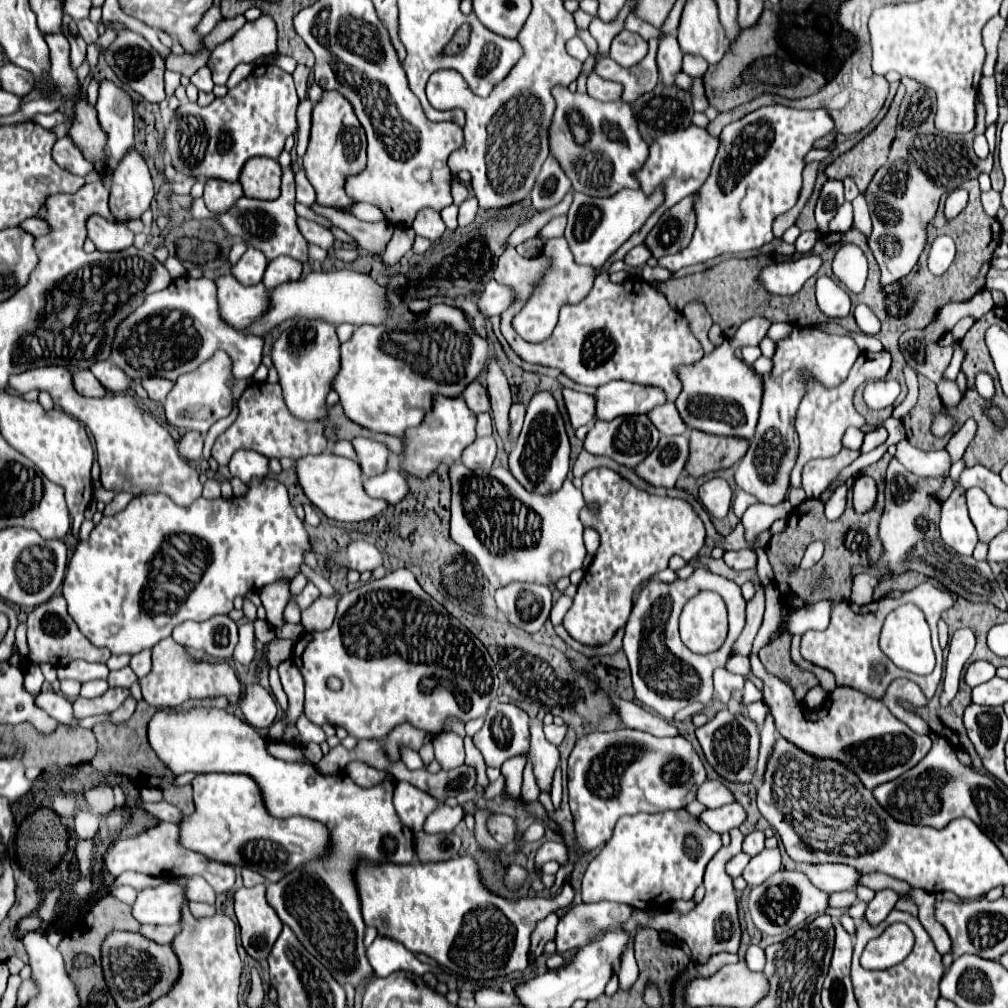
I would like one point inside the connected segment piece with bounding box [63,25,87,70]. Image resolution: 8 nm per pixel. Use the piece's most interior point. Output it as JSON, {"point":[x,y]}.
{"point":[78,47]}

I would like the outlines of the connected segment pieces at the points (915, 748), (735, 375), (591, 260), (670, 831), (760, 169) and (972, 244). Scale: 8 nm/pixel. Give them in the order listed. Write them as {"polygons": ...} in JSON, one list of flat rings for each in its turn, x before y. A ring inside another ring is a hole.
{"polygons":[[[765,583,763,589,767,601,765,619,754,639,749,658,751,672,763,681,763,699,765,703,769,703,775,715,775,725,779,727,779,733,815,757,831,757,843,761,861,777,867,789,875,789,887,781,893,781,911,767,915,767,931,749,929,735,917,735,915,731,911,731,877,699,871,699,869,695,853,687,837,687,833,693,829,693,825,705,819,711,809,711,803,701,793,695,789,683,785,683,783,679,775,679,775,675,769,675,765,671,757,653,761,647,769,645,773,637,781,631,783,603,773,583]],[[729,341,721,343,721,347,705,355,701,361,689,367,679,367,679,379,683,383,683,391,675,403,679,415,691,429,713,435,737,435,745,439,753,437,761,411,763,377,733,355]],[[657,187,653,195,645,195,641,189,621,189,611,197,591,197,585,193,573,193,573,205,569,209,569,221,565,229,565,239,575,255,575,261,581,265,591,265,595,269,603,267,613,251,617,251,633,233,637,233,643,223,653,215,661,203,665,203,665,191]],[[685,809,625,815,617,821,609,843,589,863,581,897,585,903,607,899,643,911,669,907,677,899,693,899,695,889,703,883,707,863,719,849,721,835,709,831]],[[777,103,761,107,761,109,745,115,743,119,729,123,721,133,721,147,715,157,711,175,699,191,697,227,695,227,693,239,687,245,687,249,679,251,677,255,661,257,659,265,667,267,671,271,679,271,681,267,703,263,703,261,709,261,723,253,751,251,751,249,759,249,765,243,773,241,773,231,771,231,773,221,781,213,787,213,791,207,795,207,795,203,799,199,801,183,803,183,801,173,805,169,805,155,813,149,817,139,821,139,833,131,835,131,835,123,825,109,803,111,803,109,791,109,791,107,777,105],[747,151,765,151,765,155,761,159,757,159,749,171,747,171]],[[965,181,965,189,969,191,969,205,951,221,943,215,943,207,939,207,937,219,933,221,931,227,928,227,927,243,921,257,919,257,919,263,913,267,913,271,907,277,889,285,885,291,879,283,879,275,869,275,861,295,851,295,855,305,867,303,875,311,875,315,881,319,881,331,879,331,877,339,883,343,883,347,893,357,893,365,887,373,887,379,895,379,895,381,903,383,903,367,907,363,905,363,901,349,899,349,899,343,897,343,903,331,927,327,927,323,931,323,931,319,939,311,939,307,943,307,947,301,965,301,977,289,985,287,985,275,989,269,989,259,991,259,991,253,995,251,995,247,999,245,999,235,993,229,993,225,997,225,997,219,989,217,983,211,981,199,979,199,981,189,977,189,977,181,973,181,973,183],[993,233,995,233,995,239,993,239],[939,235,949,235,954,240,955,245,957,245,957,257,941,277,935,277,929,271,927,254,930,244],[969,287,975,287,975,289,969,289],[967,289,969,289,969,295,967,295]]]}

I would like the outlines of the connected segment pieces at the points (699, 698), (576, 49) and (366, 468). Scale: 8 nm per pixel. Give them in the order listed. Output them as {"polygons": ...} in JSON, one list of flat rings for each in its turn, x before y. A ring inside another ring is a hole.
{"polygons":[[[697,567,693,575,685,581,683,579,677,579,673,583,663,583,659,579,647,581,635,599,631,617,625,627,625,637,623,637,623,651,629,659,635,697,645,707,665,717,667,721,673,721,675,713,685,709,691,703,707,705,713,697,711,675,715,667,723,667,727,663,731,645,739,637,743,625,745,625,745,599,741,595,741,587,725,577,713,575,705,567],[703,589,715,591,725,599,729,609,729,635,721,645,721,649,707,655,697,655,683,645,677,631,677,619,683,605]],[[579,37,569,39,569,43,567,43,567,51,569,51,569,55,571,55,571,57,579,59,581,63,583,63,583,61,589,57,589,51,587,51,585,43,583,43]],[[353,439,353,447,357,451,357,461,363,469,365,477,379,475,381,471,387,471,389,467,389,447,385,443,379,443,375,439]]]}

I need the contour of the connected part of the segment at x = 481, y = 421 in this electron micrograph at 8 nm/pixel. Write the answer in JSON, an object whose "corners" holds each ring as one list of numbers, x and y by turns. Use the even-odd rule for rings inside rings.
{"corners":[[489,413,477,415,477,437,485,437,493,433,493,419]]}

